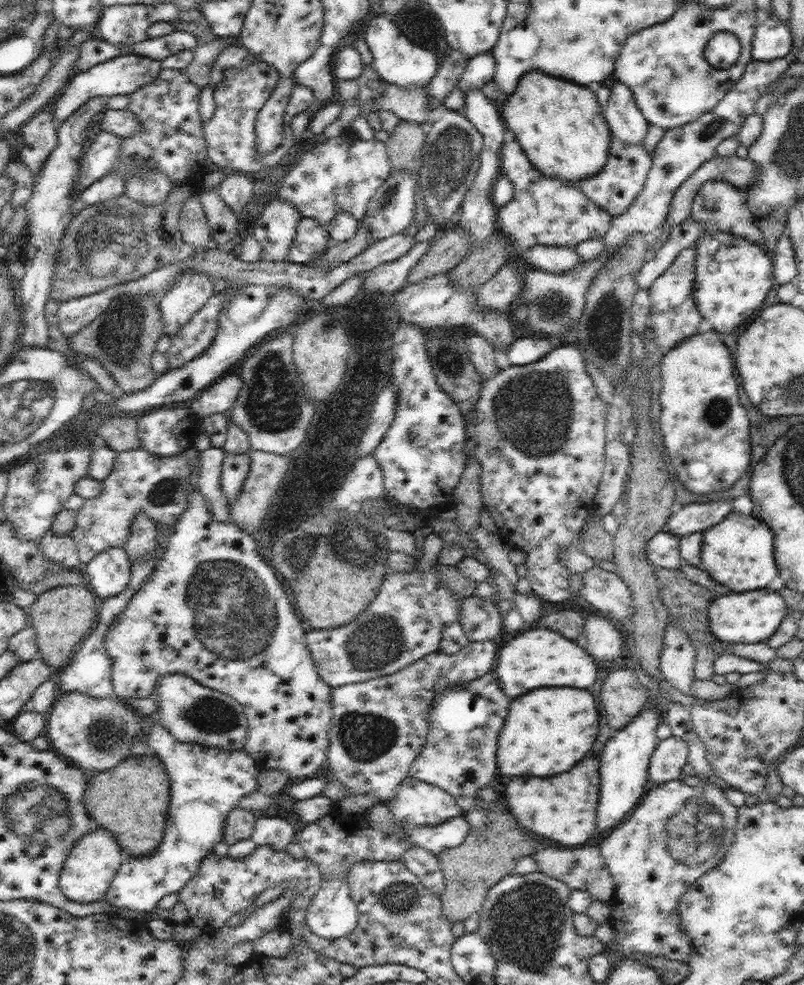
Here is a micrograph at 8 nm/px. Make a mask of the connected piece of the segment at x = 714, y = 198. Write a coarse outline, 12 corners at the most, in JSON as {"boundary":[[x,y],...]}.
{"boundary":[[715,179],[694,197],[693,220],[755,244],[764,234],[746,190]]}

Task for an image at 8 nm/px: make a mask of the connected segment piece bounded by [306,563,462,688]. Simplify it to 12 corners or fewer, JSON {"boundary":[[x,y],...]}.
{"boundary":[[440,568],[386,574],[356,620],[312,630],[331,688],[439,651],[462,599]]}

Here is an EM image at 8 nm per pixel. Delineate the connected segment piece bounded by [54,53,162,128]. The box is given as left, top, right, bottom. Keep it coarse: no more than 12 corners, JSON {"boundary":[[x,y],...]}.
{"boundary":[[118,55],[76,73],[55,97],[55,128],[91,98],[131,95],[161,60]]}

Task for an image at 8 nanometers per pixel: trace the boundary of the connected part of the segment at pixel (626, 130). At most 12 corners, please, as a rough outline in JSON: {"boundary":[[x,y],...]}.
{"boundary":[[612,84],[603,115],[611,134],[633,146],[648,122],[632,89]]}

